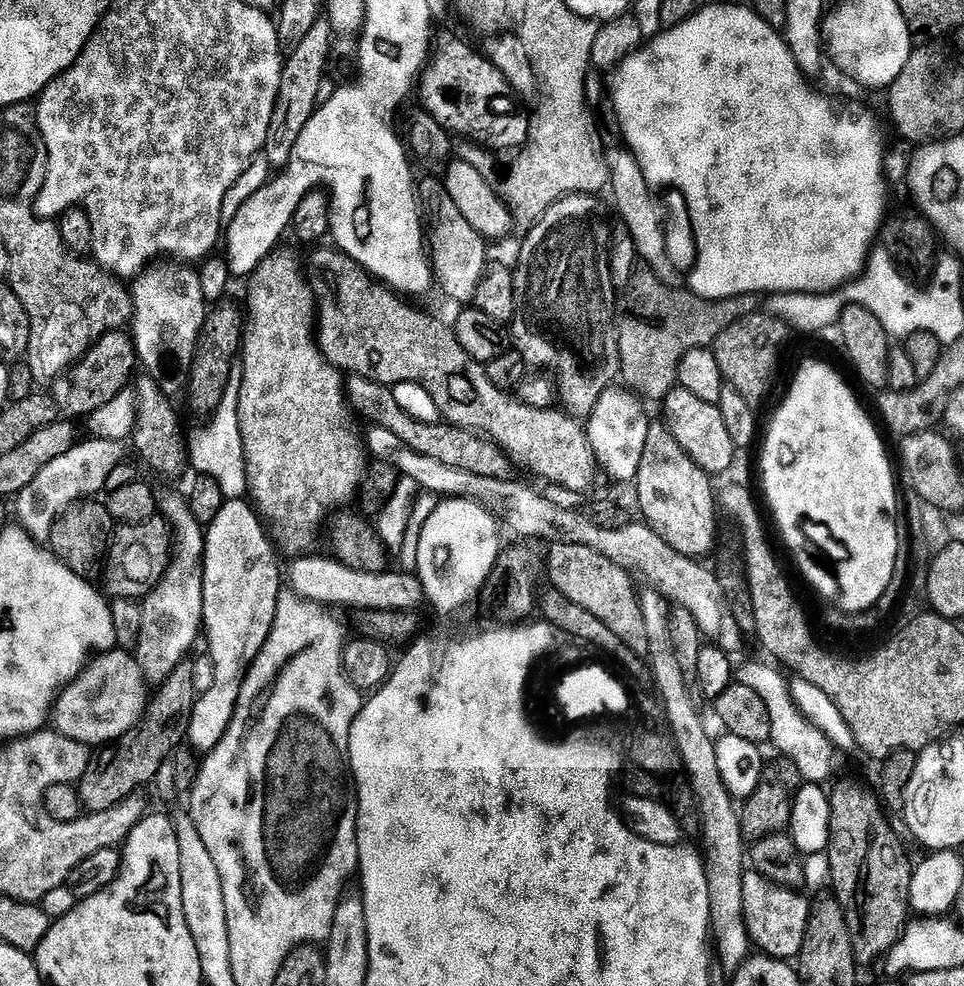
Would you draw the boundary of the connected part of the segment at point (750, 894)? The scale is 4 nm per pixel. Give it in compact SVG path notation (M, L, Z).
M754 870L745 871L743 876L743 920L747 923L749 939L765 955L776 960L791 961L797 959L805 941L808 929L811 903L805 901L797 891L773 886L771 881L758 875Z

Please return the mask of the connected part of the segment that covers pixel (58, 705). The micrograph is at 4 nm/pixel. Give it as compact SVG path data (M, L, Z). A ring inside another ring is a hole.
M109 650L93 655L85 663L82 671L71 682L63 685L62 691L54 700L54 707L50 712L50 720L56 723L55 731L61 732L66 738L74 738L78 742L89 746L108 744L125 736L133 726L140 721L146 707L146 681L144 671L131 652Z

